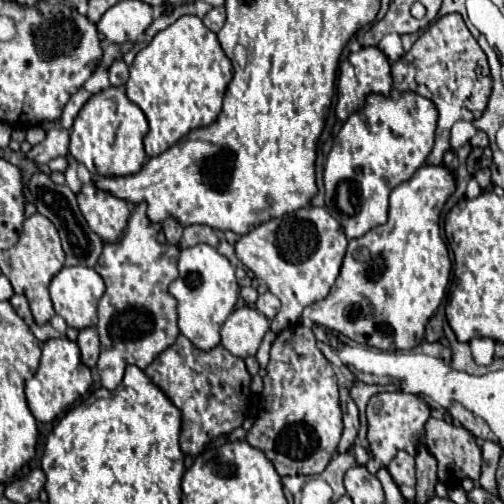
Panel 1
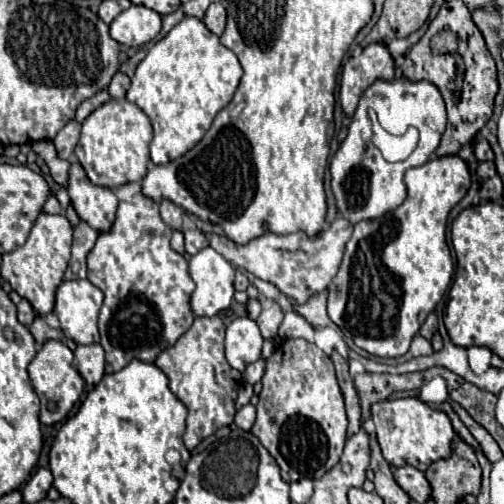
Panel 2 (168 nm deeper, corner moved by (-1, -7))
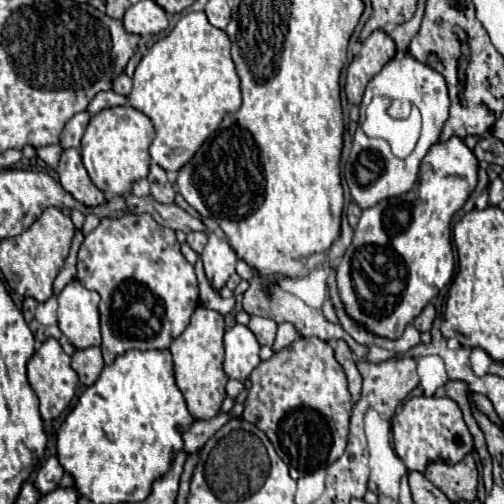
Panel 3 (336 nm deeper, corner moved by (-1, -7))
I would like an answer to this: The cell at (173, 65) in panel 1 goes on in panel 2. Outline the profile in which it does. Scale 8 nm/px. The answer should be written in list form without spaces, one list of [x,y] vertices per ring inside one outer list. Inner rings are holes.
[[[185,17],[157,41],[137,65],[127,91],[127,101],[141,107],[151,119],[151,161],[163,165],[185,155],[207,133],[215,115],[231,101],[241,75],[243,69],[235,53],[223,47],[219,37],[197,17]]]

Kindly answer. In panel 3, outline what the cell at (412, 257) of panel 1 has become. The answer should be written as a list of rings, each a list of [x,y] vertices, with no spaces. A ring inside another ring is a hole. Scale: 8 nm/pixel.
[[[457,137],[435,143],[423,157],[421,167],[431,169],[421,173],[417,185],[411,191],[393,199],[383,199],[375,207],[363,211],[355,227],[353,243],[349,245],[337,267],[337,285],[347,313],[355,321],[365,323],[367,329],[379,337],[401,337],[403,329],[423,311],[423,307],[445,285],[451,283],[455,271],[455,259],[451,249],[451,217],[463,207],[463,203],[477,185],[479,161],[465,145],[465,141]]]

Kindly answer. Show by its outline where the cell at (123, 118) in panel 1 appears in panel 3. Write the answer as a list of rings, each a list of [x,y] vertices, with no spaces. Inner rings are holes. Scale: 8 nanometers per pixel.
[[[131,105],[103,109],[93,115],[81,139],[81,157],[93,185],[99,187],[105,197],[127,193],[137,179],[143,179],[149,173],[149,145],[153,137],[155,129],[151,119]]]

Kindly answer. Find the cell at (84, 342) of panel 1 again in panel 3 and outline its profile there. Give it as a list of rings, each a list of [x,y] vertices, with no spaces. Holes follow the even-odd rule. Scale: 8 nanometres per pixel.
[[[89,347],[89,349],[79,349],[75,351],[75,355],[71,357],[71,367],[75,369],[79,383],[89,387],[97,381],[101,369],[103,369],[103,357],[101,357],[101,349],[99,347]]]

